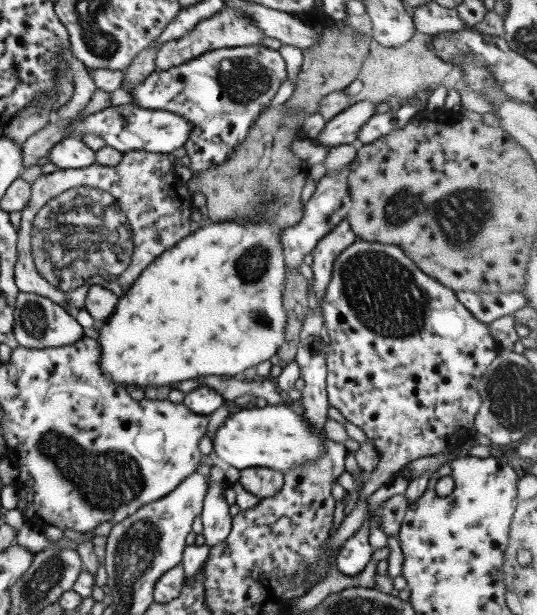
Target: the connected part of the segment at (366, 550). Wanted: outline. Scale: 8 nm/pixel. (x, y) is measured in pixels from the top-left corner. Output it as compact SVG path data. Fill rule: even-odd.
M364 518L360 528L337 550L335 566L340 574L352 577L362 572L370 560L373 548L368 543L368 519Z

